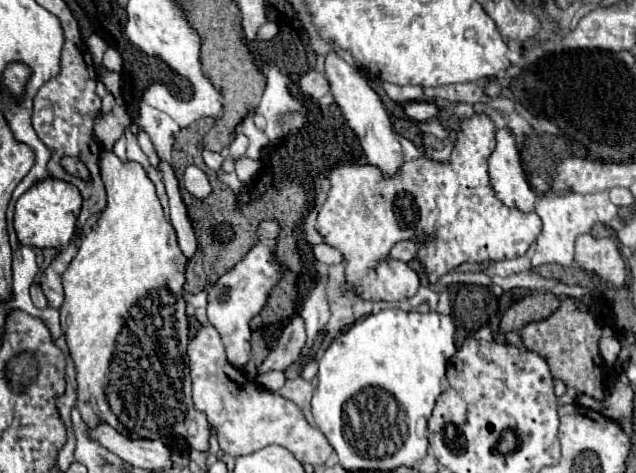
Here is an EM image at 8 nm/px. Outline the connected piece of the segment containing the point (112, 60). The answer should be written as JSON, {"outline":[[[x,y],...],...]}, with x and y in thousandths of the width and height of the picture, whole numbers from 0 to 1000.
{"outline":[[[170,104],[167,112],[164,112],[164,133],[160,133],[170,150],[179,150],[179,154],[189,154],[189,146],[192,146],[192,121],[182,104]]]}

